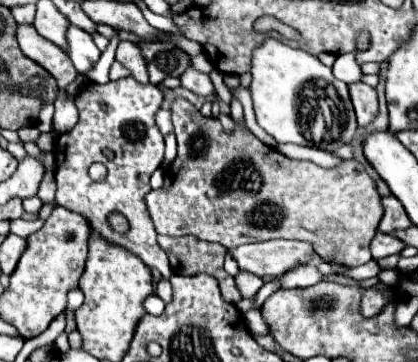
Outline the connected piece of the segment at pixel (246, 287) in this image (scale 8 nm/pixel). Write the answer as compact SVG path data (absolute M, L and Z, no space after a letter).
M239 271L234 279L237 281L237 287L239 287L241 295L243 295L245 299L251 299L251 301L255 301L257 291L264 285L260 277L244 271Z

